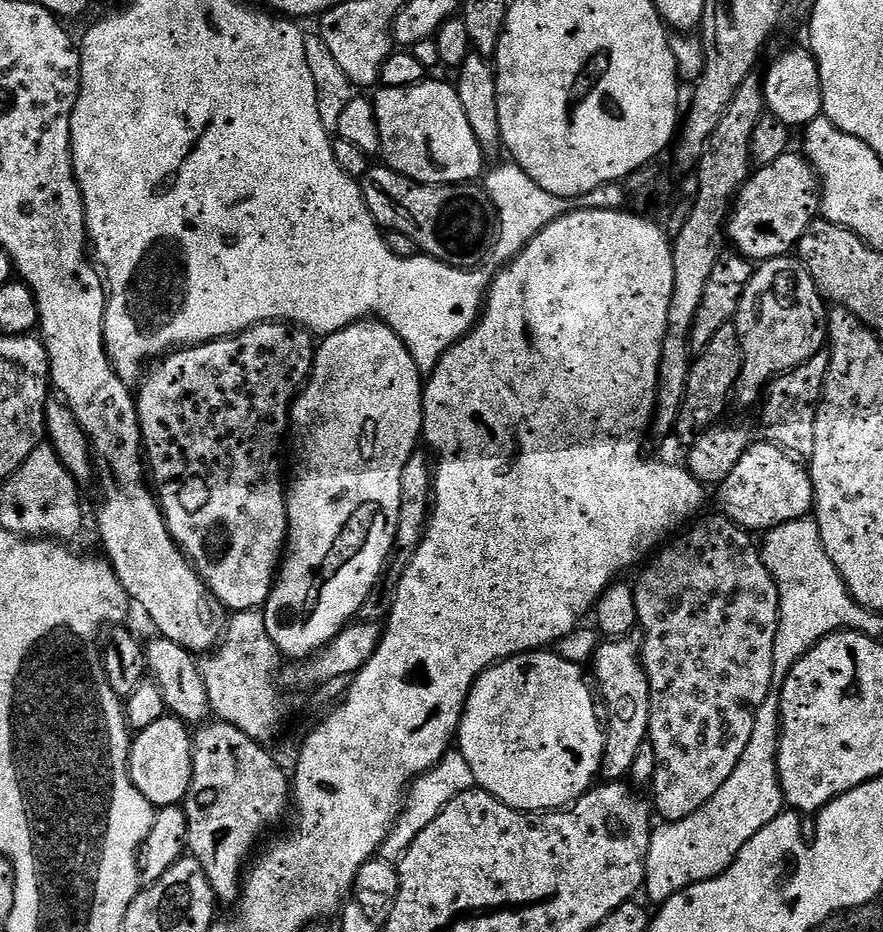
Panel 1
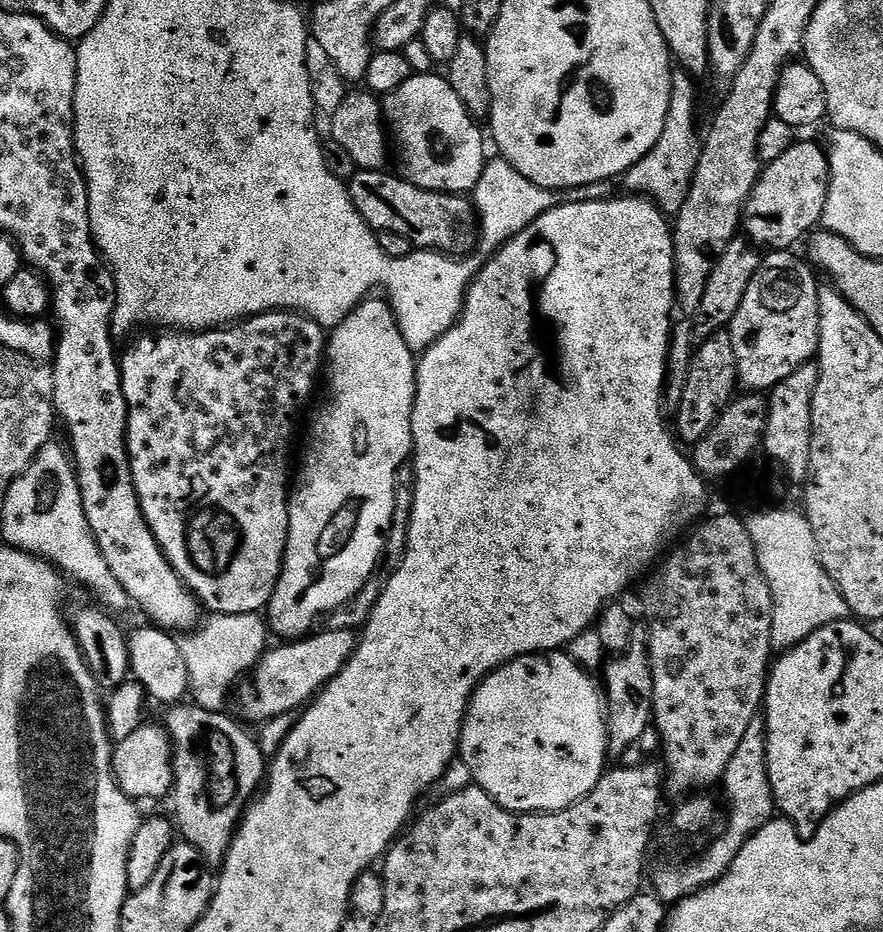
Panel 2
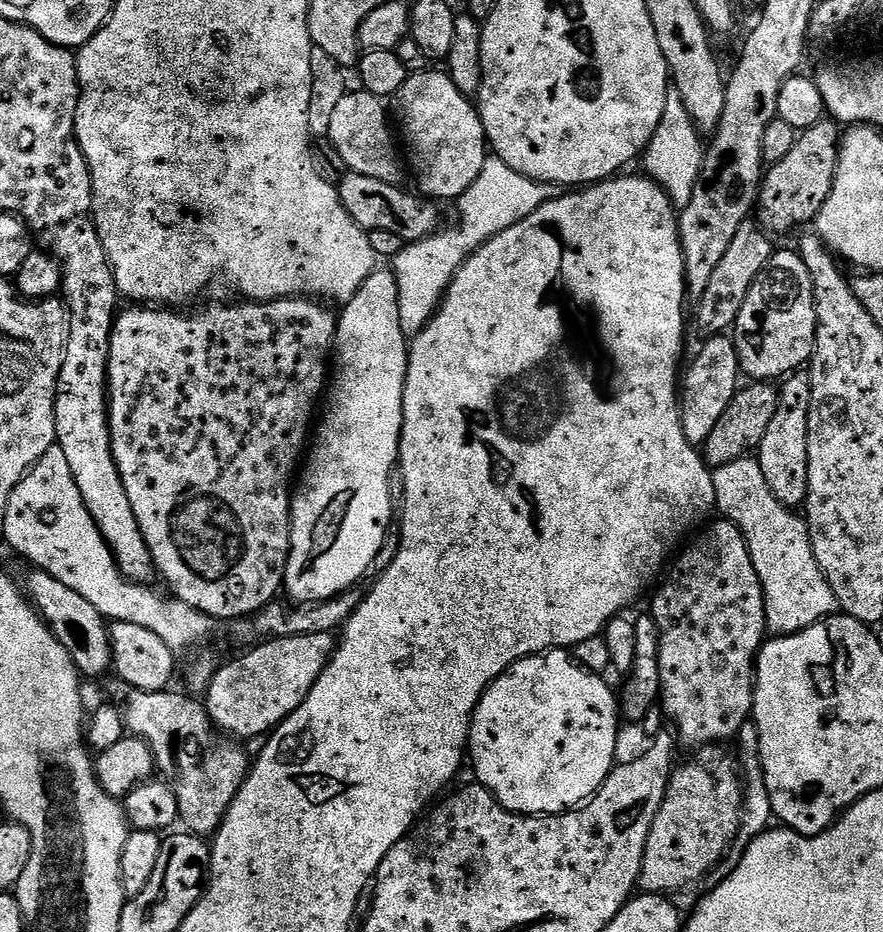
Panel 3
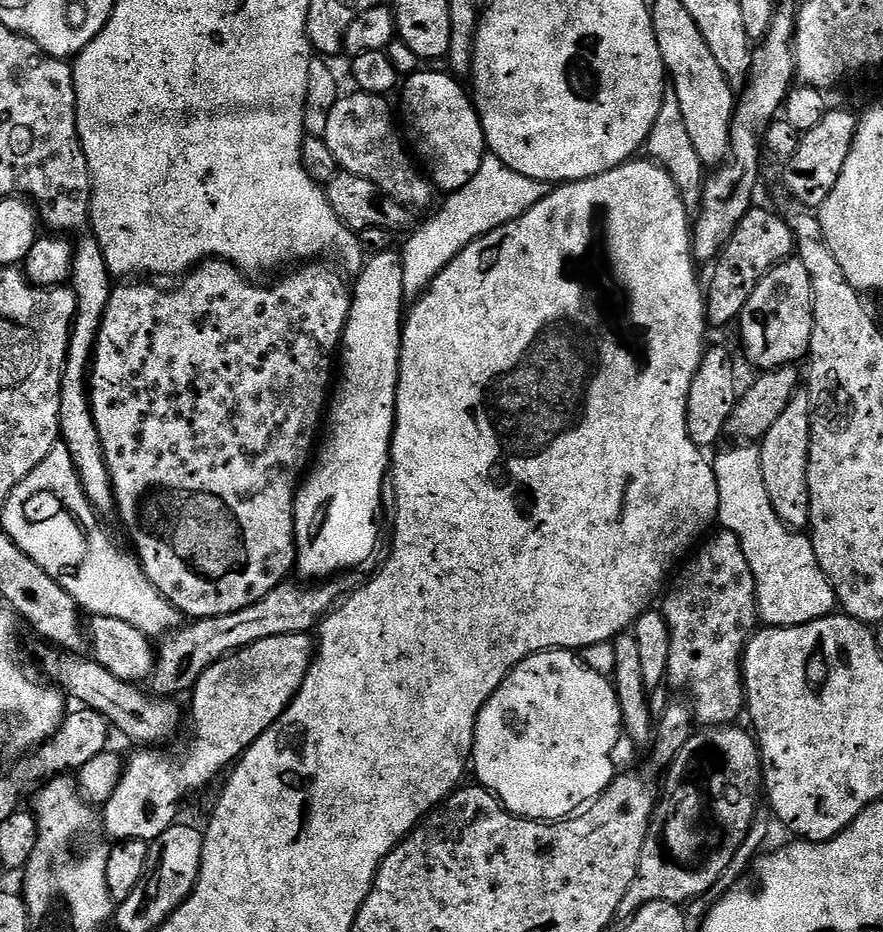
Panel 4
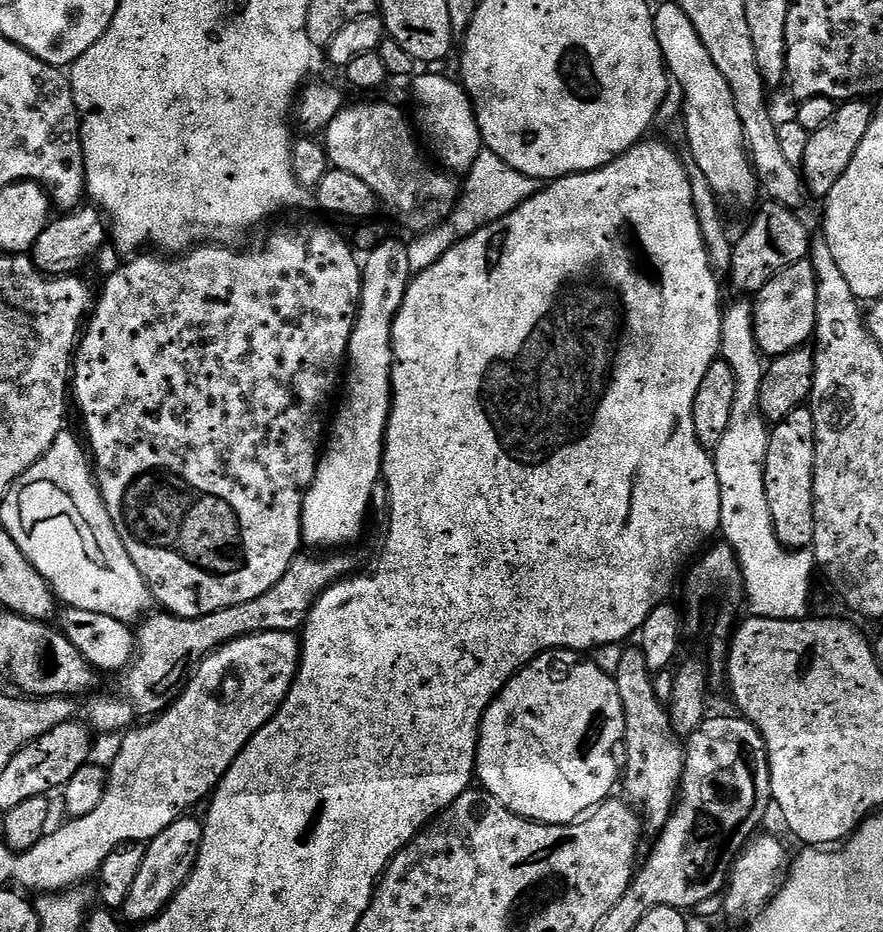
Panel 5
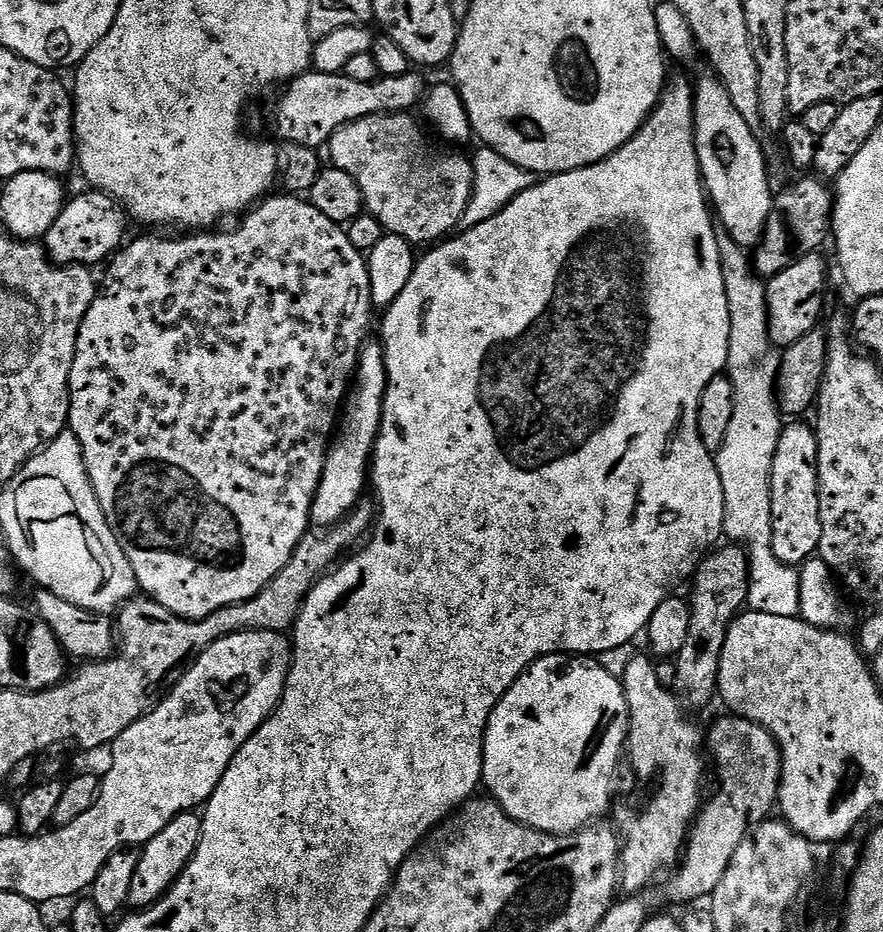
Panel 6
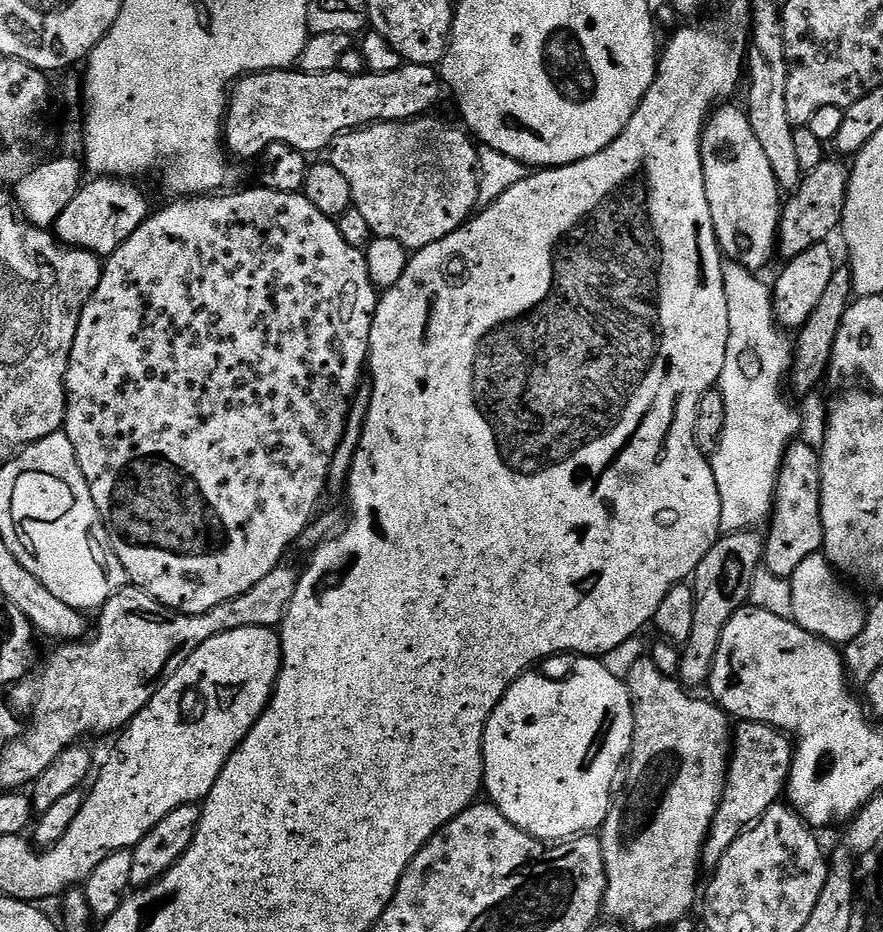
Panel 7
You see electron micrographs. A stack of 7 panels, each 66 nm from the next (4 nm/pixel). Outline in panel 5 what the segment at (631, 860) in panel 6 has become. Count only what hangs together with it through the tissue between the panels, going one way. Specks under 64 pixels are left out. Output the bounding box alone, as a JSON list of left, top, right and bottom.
[614,646,686,830]

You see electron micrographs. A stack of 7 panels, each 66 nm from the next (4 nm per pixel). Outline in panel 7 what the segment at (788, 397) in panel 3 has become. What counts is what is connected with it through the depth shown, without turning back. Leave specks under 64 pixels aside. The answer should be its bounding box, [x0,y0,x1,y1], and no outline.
[762,438,824,578]

